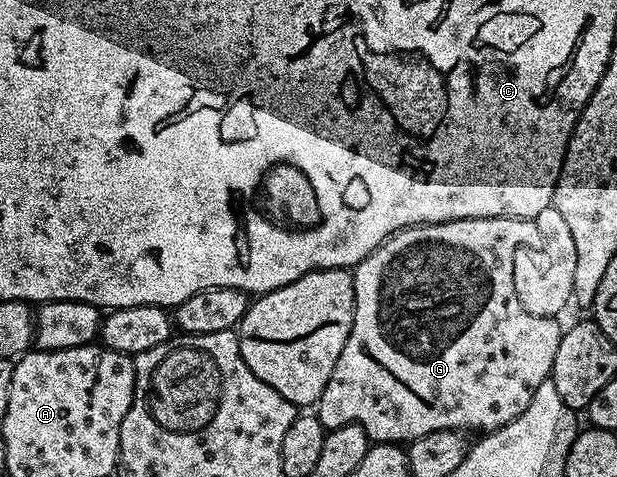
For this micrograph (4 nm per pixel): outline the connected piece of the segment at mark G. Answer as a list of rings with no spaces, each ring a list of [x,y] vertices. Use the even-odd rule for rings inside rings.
[[[508,216],[472,218],[471,220],[449,220],[448,222],[440,222],[439,224],[413,224],[411,228],[402,228],[399,232],[393,232],[376,250],[372,250],[372,254],[364,257],[352,272],[354,278],[354,321],[352,322],[352,330],[348,334],[348,342],[344,342],[344,350],[340,350],[340,358],[336,358],[336,366],[332,370],[332,378],[328,378],[328,386],[324,386],[324,394],[320,394],[320,398],[318,399],[316,405],[318,421],[327,430],[339,428],[345,424],[359,424],[370,436],[371,441],[380,444],[392,444],[395,442],[415,440],[424,434],[432,434],[432,430],[452,430],[453,428],[467,430],[466,428],[471,428],[472,431],[478,432],[474,434],[485,434],[487,432],[494,432],[508,422],[520,418],[520,414],[524,414],[524,410],[528,410],[528,402],[532,402],[532,394],[536,394],[538,387],[545,380],[550,379],[552,362],[556,362],[556,346],[560,346],[560,338],[564,331],[563,325],[558,325],[557,323],[559,321],[555,317],[536,317],[533,314],[528,314],[527,310],[524,310],[521,306],[520,299],[516,296],[516,290],[513,288],[513,262],[519,259],[520,256],[518,247],[522,244],[522,228],[524,228],[523,221]]]

